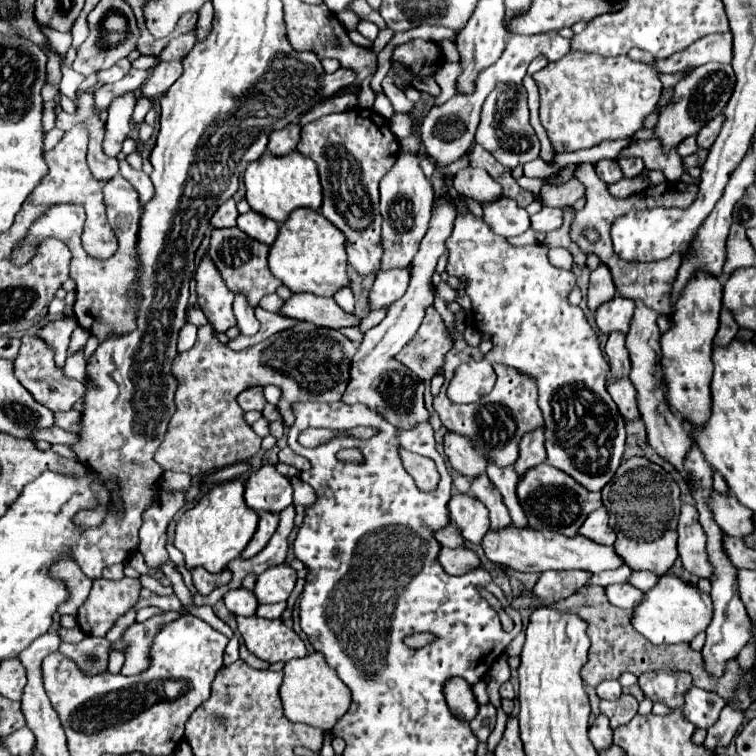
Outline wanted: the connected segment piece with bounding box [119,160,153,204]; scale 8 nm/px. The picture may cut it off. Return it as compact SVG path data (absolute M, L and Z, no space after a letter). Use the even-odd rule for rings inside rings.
M119 160L119 166L121 166L121 176L127 178L135 186L135 190L139 192L141 204L147 204L149 198L153 198L153 184L151 184L149 176L143 170L131 168L127 160Z

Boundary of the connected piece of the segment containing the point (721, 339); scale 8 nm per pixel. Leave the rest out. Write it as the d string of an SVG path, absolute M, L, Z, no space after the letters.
M723 306L721 308L721 318L719 318L719 330L717 330L717 336L715 336L713 342L721 344L721 346L727 346L735 338L737 330L739 330L739 326L737 326L733 314Z

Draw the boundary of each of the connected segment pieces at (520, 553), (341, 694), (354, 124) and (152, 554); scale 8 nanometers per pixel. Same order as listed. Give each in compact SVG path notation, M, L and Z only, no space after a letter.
M501 528L501 530L489 530L483 536L481 548L485 550L485 556L495 562L509 566L519 572L545 572L545 570L587 570L591 574L603 572L603 570L615 570L623 564L623 560L617 556L613 546L601 546L581 534L567 538L559 532L541 532L533 528Z
M319 652L309 654L305 658L289 660L283 672L285 672L285 678L281 684L281 702L283 702L285 716L291 722L309 724L327 732L347 712L351 704L351 692L341 682L341 678L329 668L329 664Z
M359 108L359 110L345 110L339 114L323 116L315 122L309 122L301 128L301 140L297 150L311 158L317 164L321 186L323 186L323 206L321 214L337 226L345 234L345 250L347 250L347 262L359 272L359 274L377 274L377 264L381 262L381 214L379 214L379 182L389 172L389 168L395 164L395 158L399 154L399 142L395 134L389 130L389 120L385 120L381 114L377 114L371 108Z
M157 492L157 502L153 508L145 512L145 524L141 526L139 550L145 556L145 564L153 570L161 570L165 562L169 562L169 554L165 550L167 544L167 526L173 516L185 504L183 492Z

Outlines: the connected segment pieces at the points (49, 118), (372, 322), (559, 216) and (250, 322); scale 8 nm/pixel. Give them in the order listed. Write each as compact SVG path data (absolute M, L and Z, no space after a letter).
M53 100L51 102L45 102L45 112L43 112L43 128L45 128L45 132L49 132L49 130L53 130L55 128L55 104L53 104Z
M387 308L371 311L365 318L361 319L358 329L362 333L366 333L369 329L379 324L387 314Z
M543 208L531 216L531 228L539 232L551 232L563 224L563 210L561 208Z
M243 292L235 294L235 302L233 302L233 314L237 318L237 328L241 330L241 334L253 336L259 330L259 320L255 318L253 306L249 304L249 300L245 298Z

